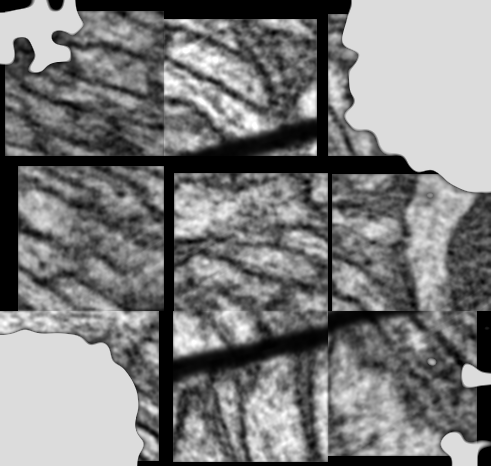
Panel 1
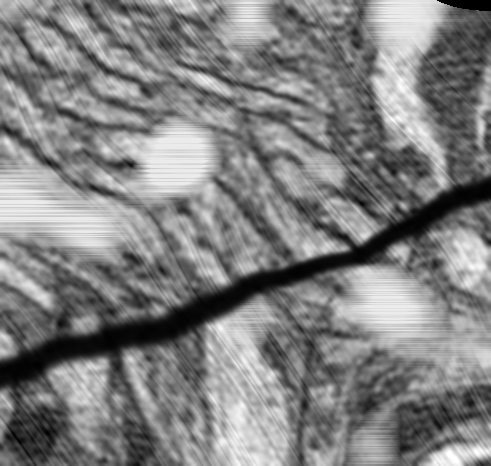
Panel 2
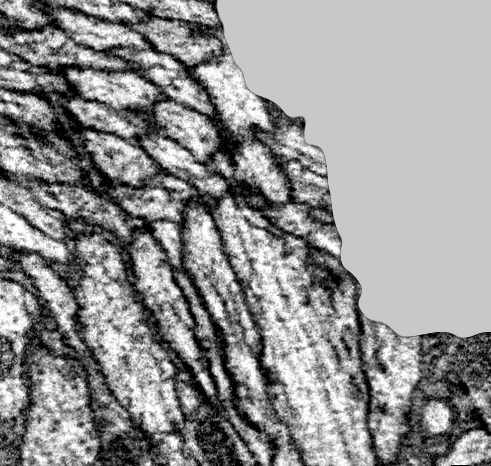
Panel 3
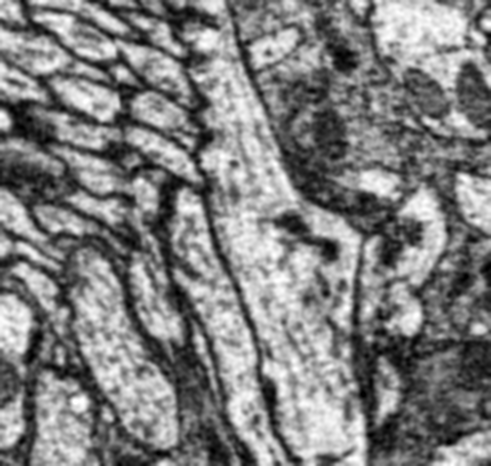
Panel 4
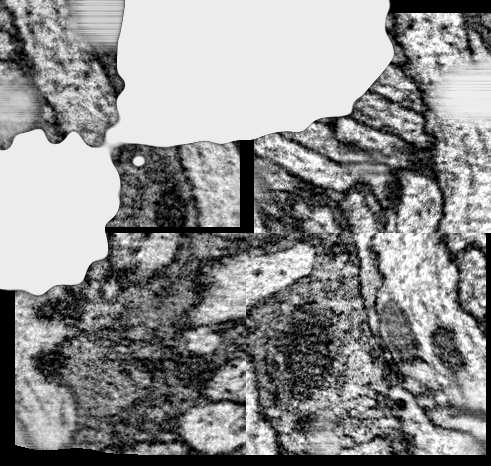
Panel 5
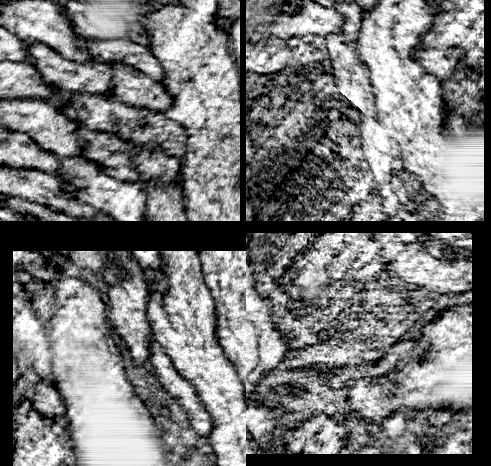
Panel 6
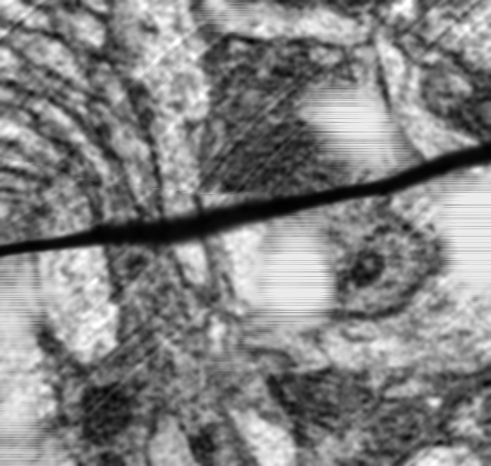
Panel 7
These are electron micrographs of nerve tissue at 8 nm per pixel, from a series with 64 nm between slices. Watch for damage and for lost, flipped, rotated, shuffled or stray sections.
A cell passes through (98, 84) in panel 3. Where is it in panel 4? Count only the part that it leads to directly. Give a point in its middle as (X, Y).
(105, 105)

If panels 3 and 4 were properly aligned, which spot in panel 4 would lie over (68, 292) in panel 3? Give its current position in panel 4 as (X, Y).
(75, 315)

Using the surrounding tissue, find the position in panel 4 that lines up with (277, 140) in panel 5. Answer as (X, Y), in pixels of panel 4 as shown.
(43, 179)

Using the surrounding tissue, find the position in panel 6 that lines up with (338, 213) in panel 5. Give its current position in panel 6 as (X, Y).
(111, 310)

